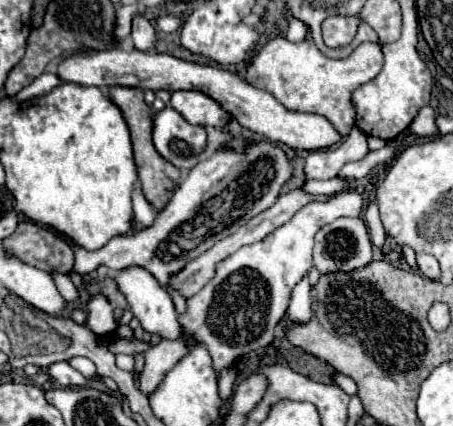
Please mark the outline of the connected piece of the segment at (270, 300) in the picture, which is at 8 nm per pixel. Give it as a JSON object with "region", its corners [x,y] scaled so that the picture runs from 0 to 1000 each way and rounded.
{"region":[[[757,448],[717,477],[682,477],[673,481],[638,523],[607,538],[598,552],[576,561],[572,570],[541,575],[501,608],[483,613],[475,627],[470,655],[422,702],[413,702],[413,725],[391,744],[400,763],[400,791],[386,800],[355,796],[351,810],[329,815],[325,805],[307,805],[302,796],[245,796],[241,824],[302,833],[320,829],[320,866],[311,876],[311,923],[333,927],[347,904],[360,894],[369,871],[386,862],[413,829],[413,800],[426,791],[430,805],[448,805],[470,843],[470,866],[483,880],[488,866],[519,857],[536,833],[550,833],[576,815],[589,815],[607,791],[607,768],[625,749],[647,674],[682,646],[691,627],[691,556],[695,547],[740,519],[744,509],[792,509],[797,500],[797,458],[784,448]]]}

